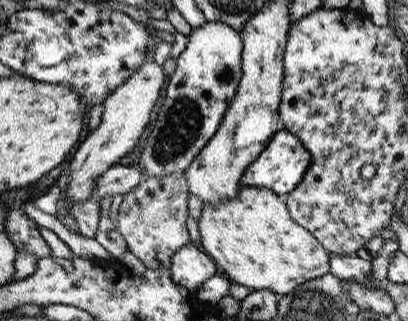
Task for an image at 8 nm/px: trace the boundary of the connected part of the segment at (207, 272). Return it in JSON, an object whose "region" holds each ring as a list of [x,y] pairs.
{"region":[[[192,242],[172,255],[171,264],[170,273],[175,284],[193,291],[219,271],[214,259]]]}

